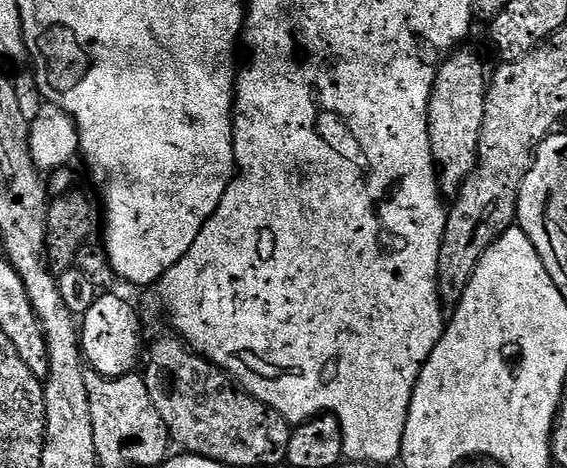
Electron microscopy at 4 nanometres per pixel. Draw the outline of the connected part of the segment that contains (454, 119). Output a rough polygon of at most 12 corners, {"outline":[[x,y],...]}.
{"outline":[[442,59],[428,108],[438,184],[457,195],[478,162],[488,70]]}

